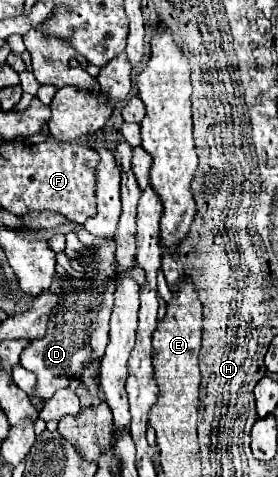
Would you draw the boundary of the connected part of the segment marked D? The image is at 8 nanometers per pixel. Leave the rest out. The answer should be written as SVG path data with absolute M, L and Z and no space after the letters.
M67 234L65 254L69 260L81 262L83 274L85 274L83 278L89 280L91 286L85 286L85 288L65 286L49 318L47 334L39 340L29 340L29 344L21 352L21 366L25 370L31 370L37 376L37 386L33 394L29 394L31 404L35 406L37 412L41 412L43 402L49 400L59 388L67 388L71 380L79 378L83 368L93 360L93 356L101 358L109 342L109 316L113 310L115 284L107 280L117 276L113 240L107 238L101 246L85 246L79 242L75 234Z

